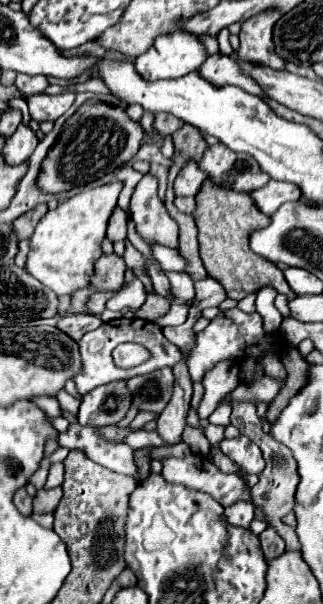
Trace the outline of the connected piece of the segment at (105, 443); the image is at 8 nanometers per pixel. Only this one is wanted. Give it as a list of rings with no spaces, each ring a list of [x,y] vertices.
[[[78,422],[70,424],[68,432],[62,432],[58,438],[58,444],[62,444],[68,450],[82,450],[90,460],[120,472],[120,474],[132,474],[136,476],[134,460],[132,460],[132,448],[126,444],[116,444],[108,438],[104,438],[100,428],[94,426],[80,426]]]

